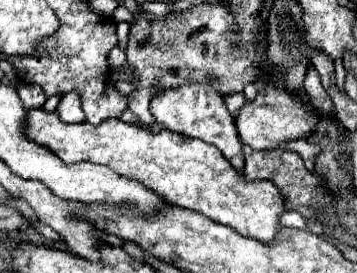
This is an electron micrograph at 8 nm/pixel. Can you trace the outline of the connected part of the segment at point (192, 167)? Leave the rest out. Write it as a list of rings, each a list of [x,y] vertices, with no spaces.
[[[42,108],[28,110],[26,134],[34,142],[54,150],[54,154],[58,154],[66,164],[86,160],[104,164],[120,176],[142,182],[170,204],[200,212],[262,244],[272,244],[282,228],[280,216],[286,212],[286,198],[282,198],[280,190],[266,180],[246,180],[216,146],[202,140],[190,140],[170,130],[152,132],[118,118],[108,118],[98,126],[88,122],[64,124],[58,120],[56,112],[44,112]]]

